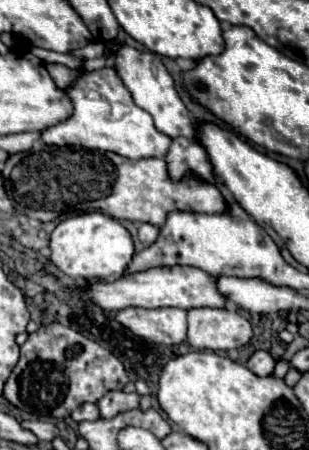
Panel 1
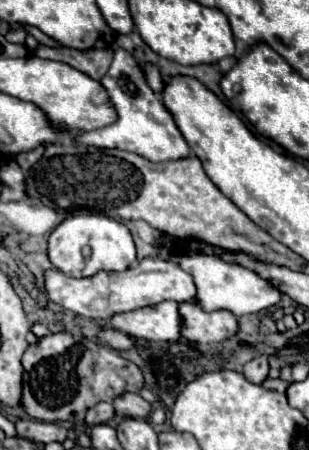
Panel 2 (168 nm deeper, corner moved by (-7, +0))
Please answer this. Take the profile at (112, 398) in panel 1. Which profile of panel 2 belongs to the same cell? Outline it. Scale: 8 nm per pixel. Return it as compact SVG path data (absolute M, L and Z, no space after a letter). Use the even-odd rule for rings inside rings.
M140 394L118 396L114 400L114 408L118 416L128 416L128 418L146 418L152 410L152 406Z

